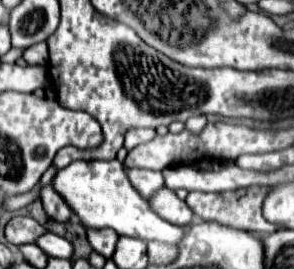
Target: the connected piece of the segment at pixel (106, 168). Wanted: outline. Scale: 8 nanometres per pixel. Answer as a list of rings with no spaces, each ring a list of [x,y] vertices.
[[[118,159],[70,163],[56,173],[52,183],[88,229],[114,229],[118,235],[136,237],[142,241],[160,241],[172,247],[178,247],[184,237],[182,227],[164,221],[152,211],[148,201],[142,199],[142,195],[130,183],[124,165]]]

